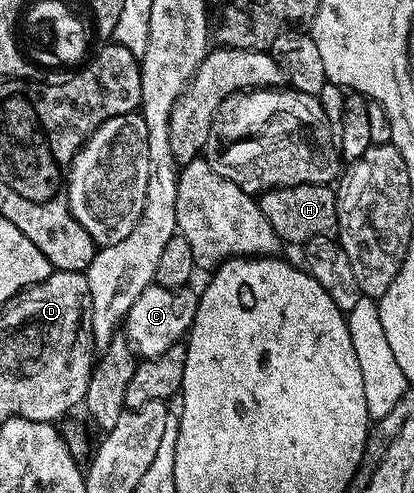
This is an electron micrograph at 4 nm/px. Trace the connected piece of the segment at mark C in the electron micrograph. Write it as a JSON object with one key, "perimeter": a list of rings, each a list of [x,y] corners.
{"perimeter":[[[153,282],[132,301],[132,309],[128,309],[124,320],[124,335],[131,347],[143,360],[153,360],[161,354],[179,346],[183,337],[189,332],[198,308],[197,290],[190,291],[185,287],[162,287]]]}

